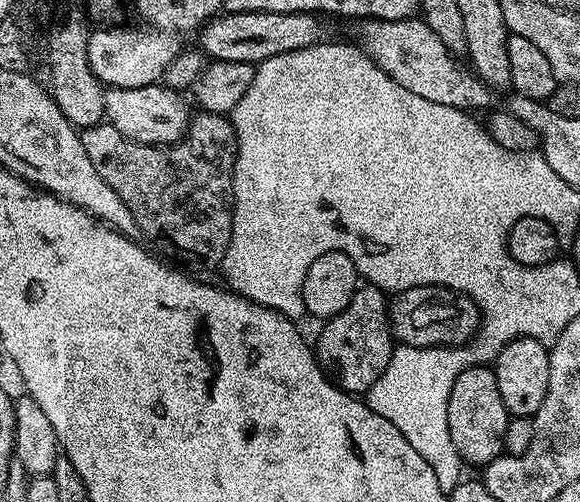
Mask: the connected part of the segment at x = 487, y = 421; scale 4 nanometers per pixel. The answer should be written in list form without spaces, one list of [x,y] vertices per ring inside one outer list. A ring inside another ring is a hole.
[[[492,367],[468,368],[455,378],[455,386],[451,386],[451,402],[447,402],[447,426],[451,430],[451,442],[455,442],[455,450],[459,450],[466,465],[484,466],[505,452],[505,431],[510,419]]]

